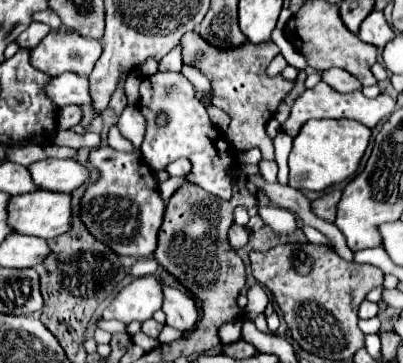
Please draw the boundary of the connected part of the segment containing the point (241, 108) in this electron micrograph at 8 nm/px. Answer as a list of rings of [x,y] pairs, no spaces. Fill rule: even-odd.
[[[195,30],[187,32],[179,44],[183,54],[183,64],[189,66],[193,64],[195,68],[199,68],[203,76],[211,80],[215,92],[213,104],[231,116],[231,124],[225,130],[227,142],[237,150],[249,150],[257,146],[263,152],[265,160],[273,160],[273,142],[267,136],[265,126],[295,84],[295,80],[285,80],[283,76],[269,78],[265,74],[265,68],[279,52],[277,44],[271,40],[261,44],[245,42],[245,46],[239,46],[237,50],[217,50],[215,46],[209,46],[209,42],[205,42]]]

